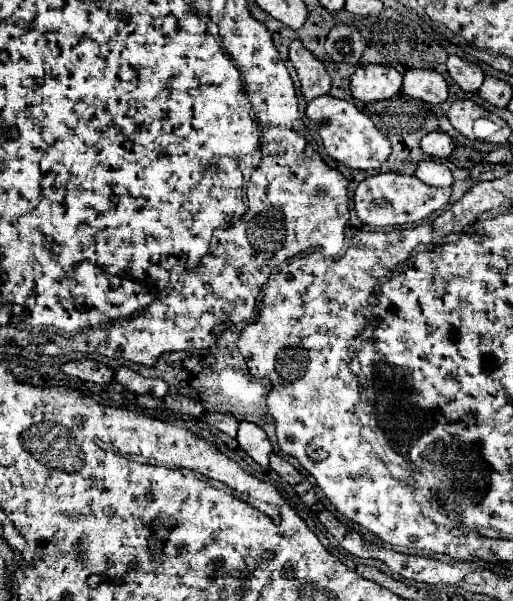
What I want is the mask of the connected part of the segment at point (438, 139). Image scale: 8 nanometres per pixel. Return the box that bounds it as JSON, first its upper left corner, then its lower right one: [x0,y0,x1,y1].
[420,131,456,159]

